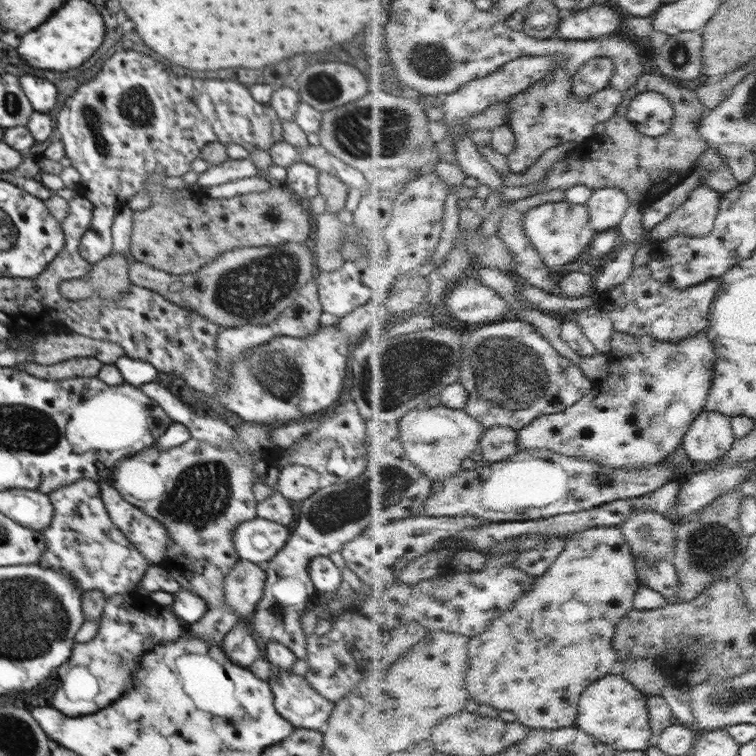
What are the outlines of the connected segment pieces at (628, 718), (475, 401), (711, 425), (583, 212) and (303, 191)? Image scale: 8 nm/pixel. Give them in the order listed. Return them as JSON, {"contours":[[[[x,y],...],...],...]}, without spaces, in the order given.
{"contours":[[[[619,671],[598,680],[584,692],[577,726],[586,729],[603,744],[619,750],[646,751],[653,745],[653,721],[648,696]]],[[[514,317],[488,323],[476,329],[465,341],[465,362],[461,384],[469,393],[467,411],[478,418],[485,430],[494,426],[506,426],[522,431],[542,416],[564,412],[578,401],[588,397],[599,383],[592,381],[585,370],[562,356],[548,338],[544,338],[534,324]]],[[[704,409],[688,432],[683,446],[693,460],[714,462],[726,457],[738,439],[733,418],[720,411]]],[[[568,198],[548,202],[526,212],[526,233],[542,253],[544,261],[553,269],[563,270],[580,259],[592,246],[598,232],[592,227],[592,210],[587,204],[574,204]]],[[[300,160],[288,166],[287,178],[282,183],[298,199],[307,201],[319,193],[319,170]]]]}

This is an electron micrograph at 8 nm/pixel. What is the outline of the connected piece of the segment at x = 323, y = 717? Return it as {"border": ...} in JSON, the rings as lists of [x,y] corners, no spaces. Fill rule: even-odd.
{"border":[[[281,670],[280,673],[273,675],[276,676],[276,679],[269,679],[268,681],[274,694],[276,712],[295,728],[323,731],[332,710],[334,710],[335,703],[318,694],[318,691],[310,687],[310,684],[303,676],[290,673],[289,670]]]}

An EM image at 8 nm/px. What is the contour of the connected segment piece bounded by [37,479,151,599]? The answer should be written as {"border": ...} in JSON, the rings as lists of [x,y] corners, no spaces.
{"border":[[[80,479],[52,490],[47,496],[54,508],[54,517],[50,527],[42,531],[46,549],[37,566],[68,572],[83,593],[102,590],[108,599],[116,594],[135,592],[137,583],[151,565],[150,560],[112,523],[101,498],[100,484],[92,479]]]}

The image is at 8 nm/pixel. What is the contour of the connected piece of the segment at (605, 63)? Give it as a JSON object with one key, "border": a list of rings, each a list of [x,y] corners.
{"border":[[[599,56],[574,75],[574,93],[582,101],[591,100],[596,93],[600,93],[610,85],[614,78],[615,65],[610,57]]]}

